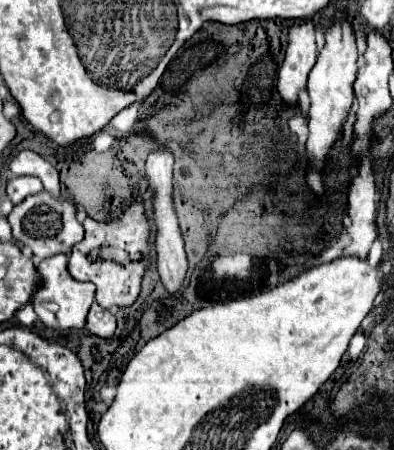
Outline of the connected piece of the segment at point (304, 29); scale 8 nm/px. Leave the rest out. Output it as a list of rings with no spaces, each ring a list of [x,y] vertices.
[[[302,23],[294,25],[288,33],[288,49],[284,63],[278,73],[278,93],[288,107],[298,105],[298,97],[306,91],[308,73],[316,63],[316,41],[314,41],[314,25]]]

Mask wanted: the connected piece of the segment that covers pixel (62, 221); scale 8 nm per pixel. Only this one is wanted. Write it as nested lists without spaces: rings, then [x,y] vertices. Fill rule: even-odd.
[[[46,191],[36,193],[26,197],[22,203],[18,203],[10,215],[8,221],[12,225],[12,237],[14,241],[18,241],[20,245],[28,247],[34,255],[36,261],[54,257],[58,253],[68,255],[72,251],[72,247],[84,237],[84,229],[82,225],[76,221],[76,207],[72,199],[52,199]]]

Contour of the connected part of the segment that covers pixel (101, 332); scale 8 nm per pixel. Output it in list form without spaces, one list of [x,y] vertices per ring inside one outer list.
[[[98,303],[92,305],[92,309],[88,311],[88,321],[86,321],[86,329],[92,335],[98,337],[112,337],[116,331],[116,317],[112,311],[100,307]]]

